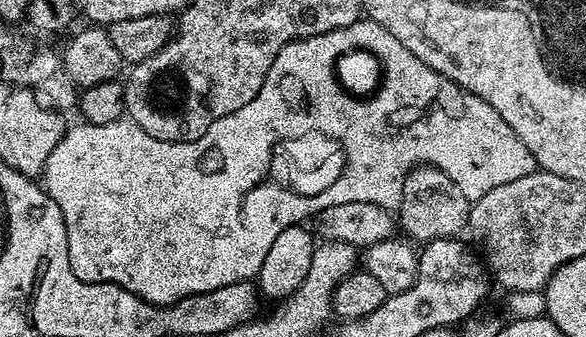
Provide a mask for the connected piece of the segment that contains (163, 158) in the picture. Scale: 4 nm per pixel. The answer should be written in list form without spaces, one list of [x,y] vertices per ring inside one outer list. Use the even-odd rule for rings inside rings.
[[[361,17],[356,22],[339,27],[333,31],[327,31],[314,37],[296,39],[293,43],[287,43],[280,50],[278,57],[274,57],[274,65],[270,65],[270,73],[266,73],[266,81],[262,81],[262,89],[254,97],[254,101],[246,101],[242,109],[234,109],[234,113],[226,113],[226,117],[218,117],[202,137],[194,141],[185,143],[175,143],[174,141],[162,141],[158,137],[150,137],[146,129],[142,129],[131,119],[125,117],[118,121],[110,121],[110,125],[94,125],[83,121],[77,122],[77,127],[69,126],[65,130],[64,136],[54,145],[54,153],[46,161],[42,172],[42,186],[47,191],[49,197],[62,209],[62,217],[66,221],[66,241],[68,242],[68,252],[70,253],[70,269],[74,269],[74,277],[78,277],[87,283],[111,283],[113,287],[134,293],[142,297],[147,303],[159,303],[167,305],[176,303],[187,295],[197,295],[206,293],[214,289],[222,289],[222,285],[234,285],[235,283],[247,283],[255,280],[262,269],[262,261],[266,261],[266,253],[270,253],[270,245],[274,245],[274,237],[278,237],[280,231],[285,231],[287,227],[299,224],[304,221],[307,215],[315,216],[317,212],[326,210],[332,206],[332,199],[296,199],[296,195],[288,195],[288,191],[300,191],[300,187],[288,187],[288,183],[272,183],[272,171],[268,171],[268,163],[264,163],[264,155],[272,151],[272,143],[276,139],[284,139],[284,135],[296,135],[296,131],[316,131],[320,139],[328,139],[328,143],[336,143],[332,151],[348,151],[344,159],[336,155],[336,163],[344,163],[344,175],[348,179],[356,179],[356,183],[364,183],[364,191],[356,191],[356,195],[340,195],[340,199],[346,202],[372,202],[381,205],[398,205],[402,201],[402,189],[404,179],[412,170],[421,165],[431,165],[436,167],[468,198],[469,201],[481,199],[490,189],[498,189],[498,185],[506,185],[506,181],[518,181],[518,177],[526,177],[530,172],[537,170],[534,157],[526,145],[522,145],[522,137],[498,117],[498,113],[489,103],[482,101],[474,93],[465,91],[463,87],[457,85],[453,79],[448,79],[440,75],[430,65],[426,65],[390,29],[378,25],[374,20]],[[353,45],[372,47],[380,54],[382,62],[387,64],[387,82],[379,95],[372,99],[372,102],[352,102],[348,96],[341,94],[340,88],[333,83],[332,78],[332,58],[333,54]]]

